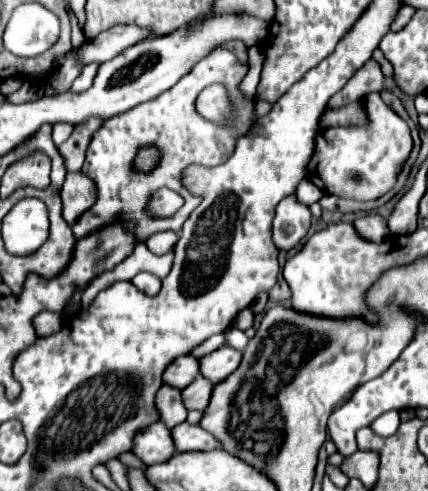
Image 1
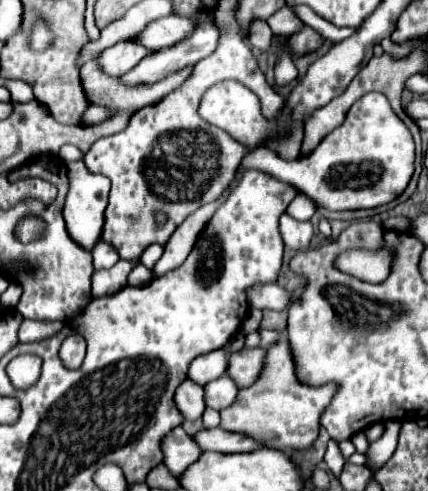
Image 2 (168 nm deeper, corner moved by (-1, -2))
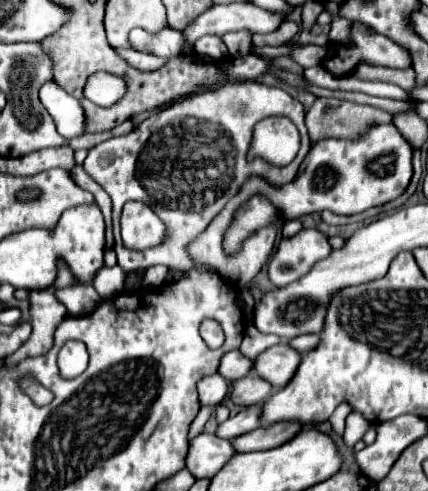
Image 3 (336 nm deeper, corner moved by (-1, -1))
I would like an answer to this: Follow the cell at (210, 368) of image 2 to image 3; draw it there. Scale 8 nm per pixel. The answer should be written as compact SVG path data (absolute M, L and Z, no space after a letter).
M237 349L235 351L229 351L221 357L219 361L219 367L217 367L217 373L227 379L227 381L235 381L235 379L241 379L245 377L253 367L253 361L243 357Z

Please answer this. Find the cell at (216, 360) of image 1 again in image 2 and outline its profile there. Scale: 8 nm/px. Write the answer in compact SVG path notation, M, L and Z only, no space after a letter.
M243 348L229 356L227 374L241 388L245 388L257 382L257 374L261 374L261 366L265 366L265 348Z

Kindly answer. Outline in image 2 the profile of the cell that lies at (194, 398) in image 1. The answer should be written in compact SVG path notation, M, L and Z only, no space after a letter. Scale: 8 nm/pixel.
M221 376L205 386L205 402L209 408L223 410L225 406L231 406L235 402L239 390L241 388L229 376Z

